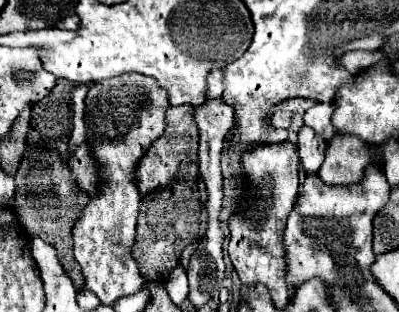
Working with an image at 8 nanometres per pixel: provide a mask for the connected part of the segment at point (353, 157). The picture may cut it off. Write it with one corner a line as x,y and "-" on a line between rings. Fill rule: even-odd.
338,134
330,140
326,160
318,178
328,184
358,184
364,178
364,166
372,162
368,146
352,136
352,134

